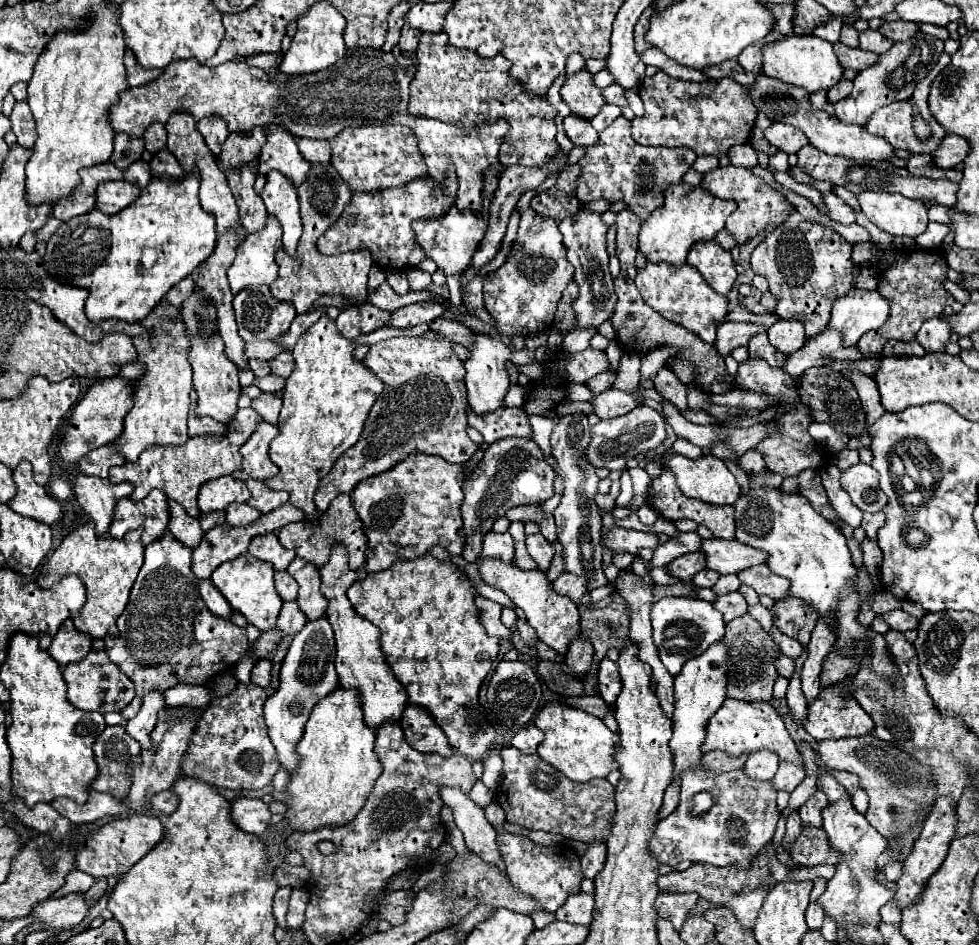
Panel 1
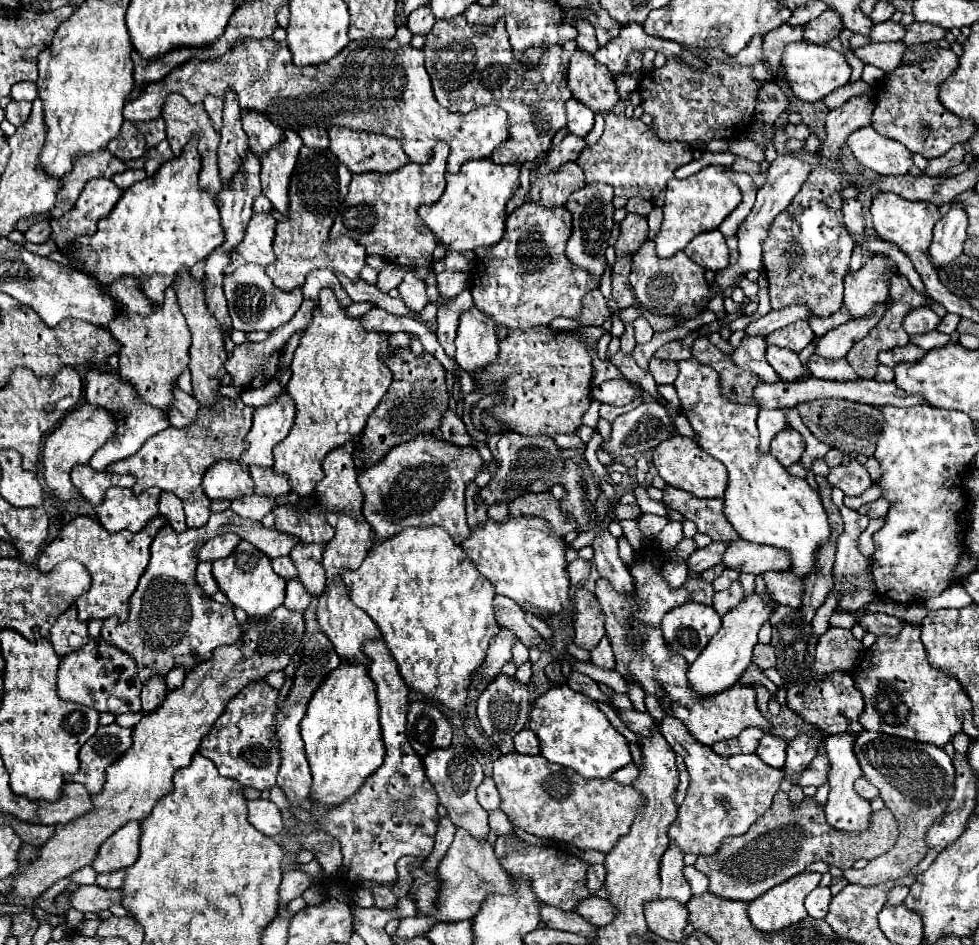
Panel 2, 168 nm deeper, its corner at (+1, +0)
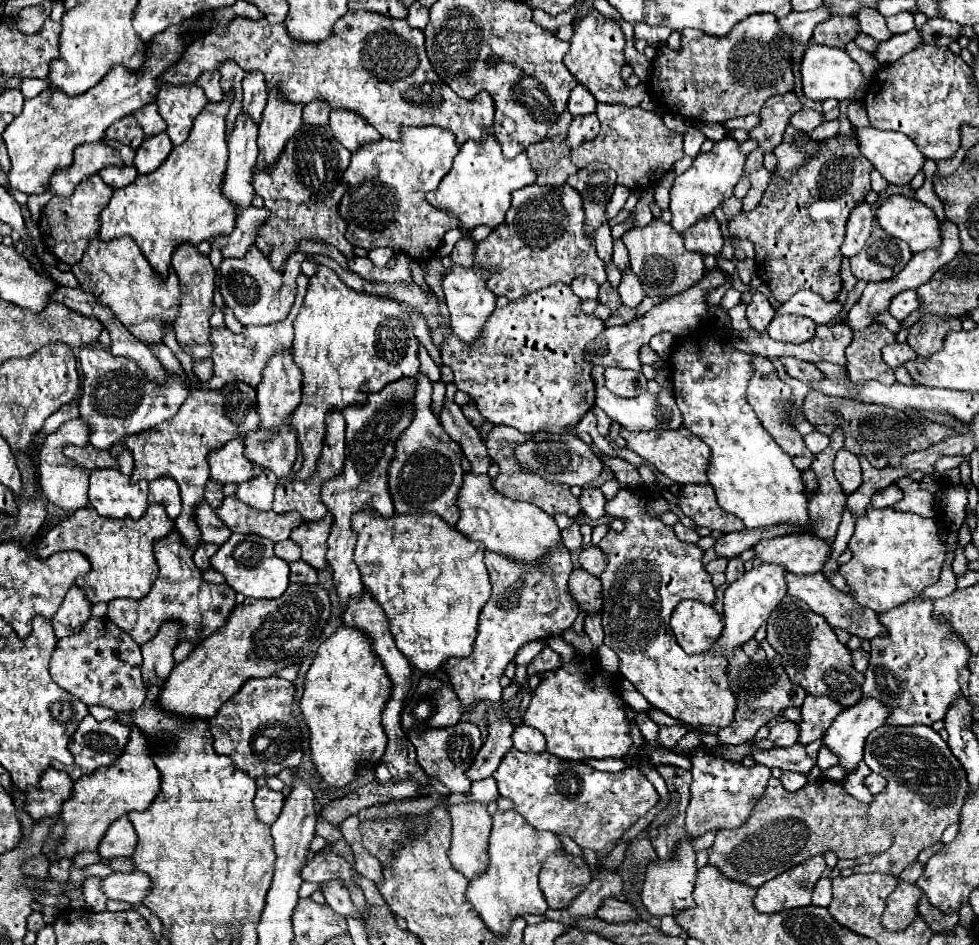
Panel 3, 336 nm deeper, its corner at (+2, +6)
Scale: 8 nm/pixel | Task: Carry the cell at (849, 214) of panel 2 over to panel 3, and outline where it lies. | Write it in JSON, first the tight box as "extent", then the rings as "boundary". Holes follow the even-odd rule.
{"extent":[841,203,873,257],"boundary":[[[861,203],[849,217],[847,221],[847,231],[845,231],[845,241],[841,245],[841,253],[843,257],[853,257],[855,253],[859,253],[865,245],[865,241],[869,239],[873,227],[873,211],[869,207],[869,203]]]}

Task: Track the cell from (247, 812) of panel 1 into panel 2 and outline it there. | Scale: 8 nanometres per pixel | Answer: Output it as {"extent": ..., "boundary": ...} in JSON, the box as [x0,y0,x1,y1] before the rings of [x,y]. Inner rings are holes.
{"extent":[248,799,284,837],"boundary":[[[264,799],[248,801],[248,821],[268,837],[276,837],[284,829],[278,807],[272,801]]]}

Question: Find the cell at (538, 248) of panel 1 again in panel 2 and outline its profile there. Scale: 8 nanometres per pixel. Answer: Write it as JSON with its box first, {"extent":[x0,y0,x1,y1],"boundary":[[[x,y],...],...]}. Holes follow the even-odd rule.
{"extent":[472,197,598,329],"boundary":[[[528,197],[522,207],[514,209],[514,213],[506,221],[506,231],[500,243],[474,251],[476,267],[472,271],[472,297],[474,305],[492,315],[496,327],[504,325],[506,329],[532,329],[538,325],[550,325],[554,317],[576,317],[580,315],[582,297],[598,287],[598,281],[588,275],[588,271],[580,271],[580,267],[572,267],[564,255],[564,243],[572,231],[572,215],[568,215],[566,207],[546,209],[532,203]]]}

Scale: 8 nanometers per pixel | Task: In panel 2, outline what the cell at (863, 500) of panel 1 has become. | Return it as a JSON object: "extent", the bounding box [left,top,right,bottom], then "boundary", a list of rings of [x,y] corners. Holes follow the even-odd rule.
{"extent":[826,459,874,497],"boundary":[[[850,459],[848,465],[832,467],[830,475],[826,479],[830,481],[832,487],[838,487],[844,491],[844,495],[852,495],[852,497],[862,495],[866,489],[870,489],[874,485],[866,467],[862,463],[858,463],[856,459]]]}

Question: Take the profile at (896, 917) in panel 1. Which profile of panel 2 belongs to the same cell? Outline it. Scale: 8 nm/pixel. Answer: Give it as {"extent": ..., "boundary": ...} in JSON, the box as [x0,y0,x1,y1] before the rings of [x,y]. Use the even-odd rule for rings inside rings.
{"extent":[888,887,908,907],"boundary":[[[894,887],[894,889],[890,889],[888,891],[888,905],[892,905],[892,907],[896,907],[896,905],[900,905],[904,899],[906,899],[906,895],[908,895],[908,887]]]}

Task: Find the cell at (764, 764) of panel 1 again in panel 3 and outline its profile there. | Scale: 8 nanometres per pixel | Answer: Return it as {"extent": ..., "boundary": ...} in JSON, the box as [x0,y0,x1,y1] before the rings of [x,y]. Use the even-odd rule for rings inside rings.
{"extent":[769,721,799,747],"boundary":[[[781,721],[781,723],[777,723],[777,725],[771,727],[769,739],[777,747],[791,747],[799,739],[799,725],[793,723],[793,721]]]}

